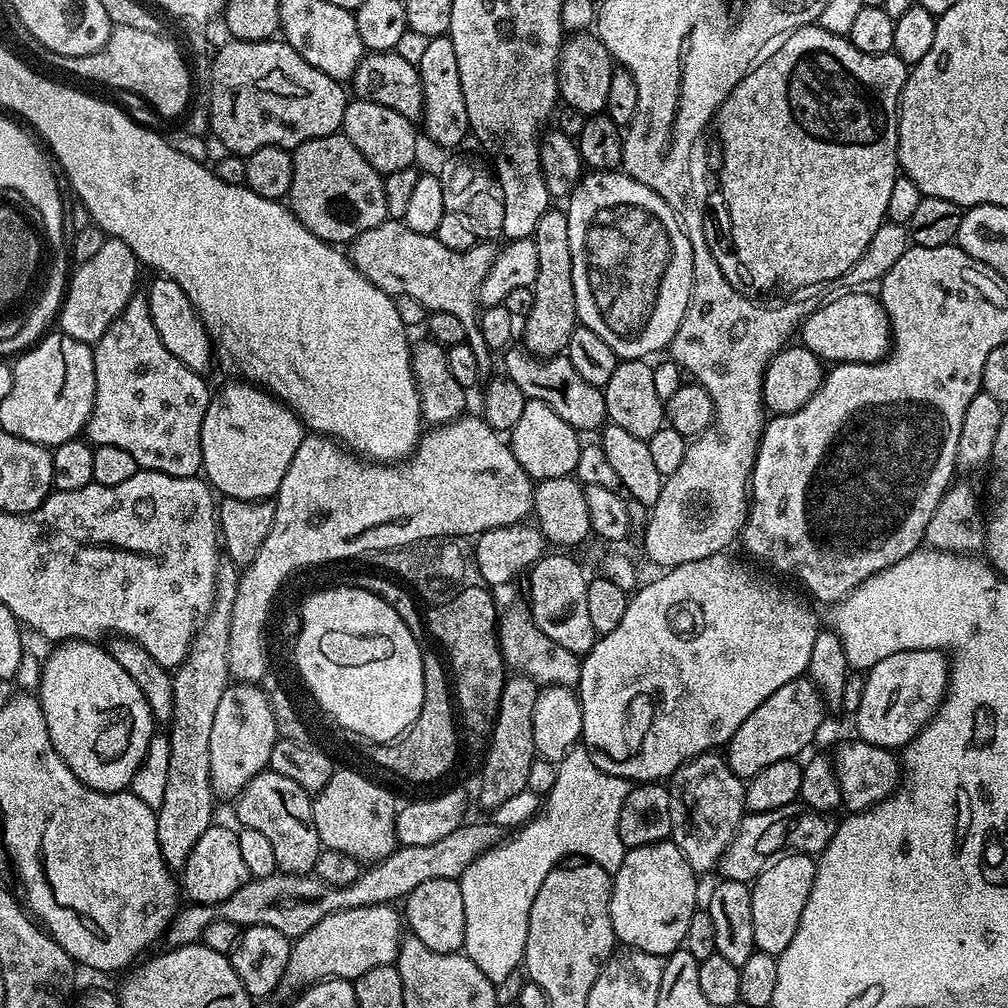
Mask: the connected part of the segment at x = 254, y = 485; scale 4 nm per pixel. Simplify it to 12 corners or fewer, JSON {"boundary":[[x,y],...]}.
{"boundary":[[228,384],[202,418],[209,485],[275,497],[304,440],[271,392]]}

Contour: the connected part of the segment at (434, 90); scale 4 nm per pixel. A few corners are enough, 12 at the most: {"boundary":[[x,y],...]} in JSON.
{"boundary":[[433,36],[418,65],[422,128],[456,150],[470,129],[458,58]]}

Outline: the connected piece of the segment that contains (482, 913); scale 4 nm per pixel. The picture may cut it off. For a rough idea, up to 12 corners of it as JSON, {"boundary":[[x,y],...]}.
{"boundary":[[583,746],[544,809],[459,876],[463,955],[503,986],[565,858],[614,874],[629,781]]}

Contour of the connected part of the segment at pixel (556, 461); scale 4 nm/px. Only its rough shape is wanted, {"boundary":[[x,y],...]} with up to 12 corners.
{"boundary":[[525,399],[510,447],[539,482],[572,476],[577,429]]}

